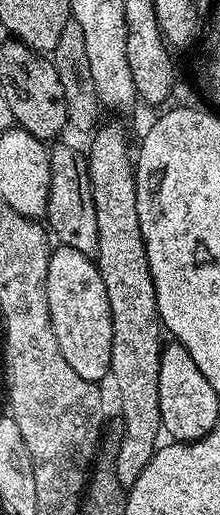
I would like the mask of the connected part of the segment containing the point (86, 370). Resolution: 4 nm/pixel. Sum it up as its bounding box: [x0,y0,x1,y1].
[47,245,113,383]

